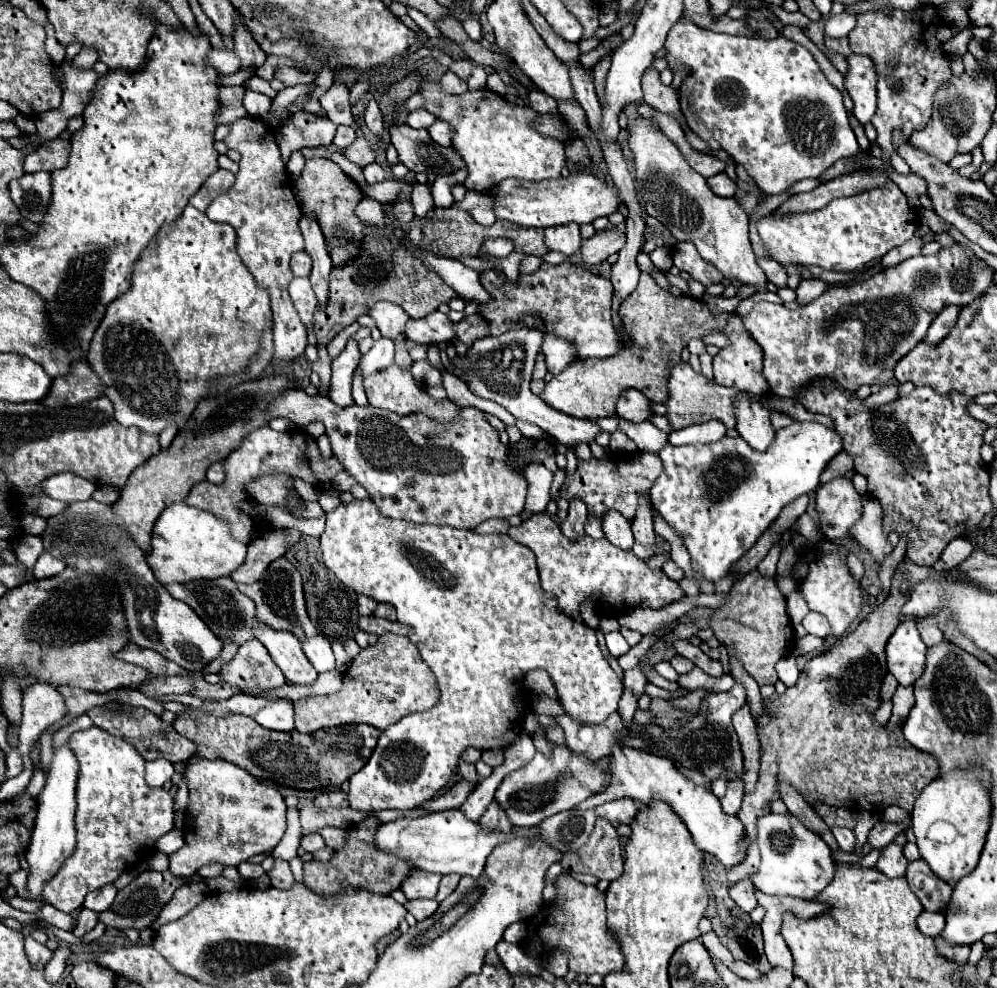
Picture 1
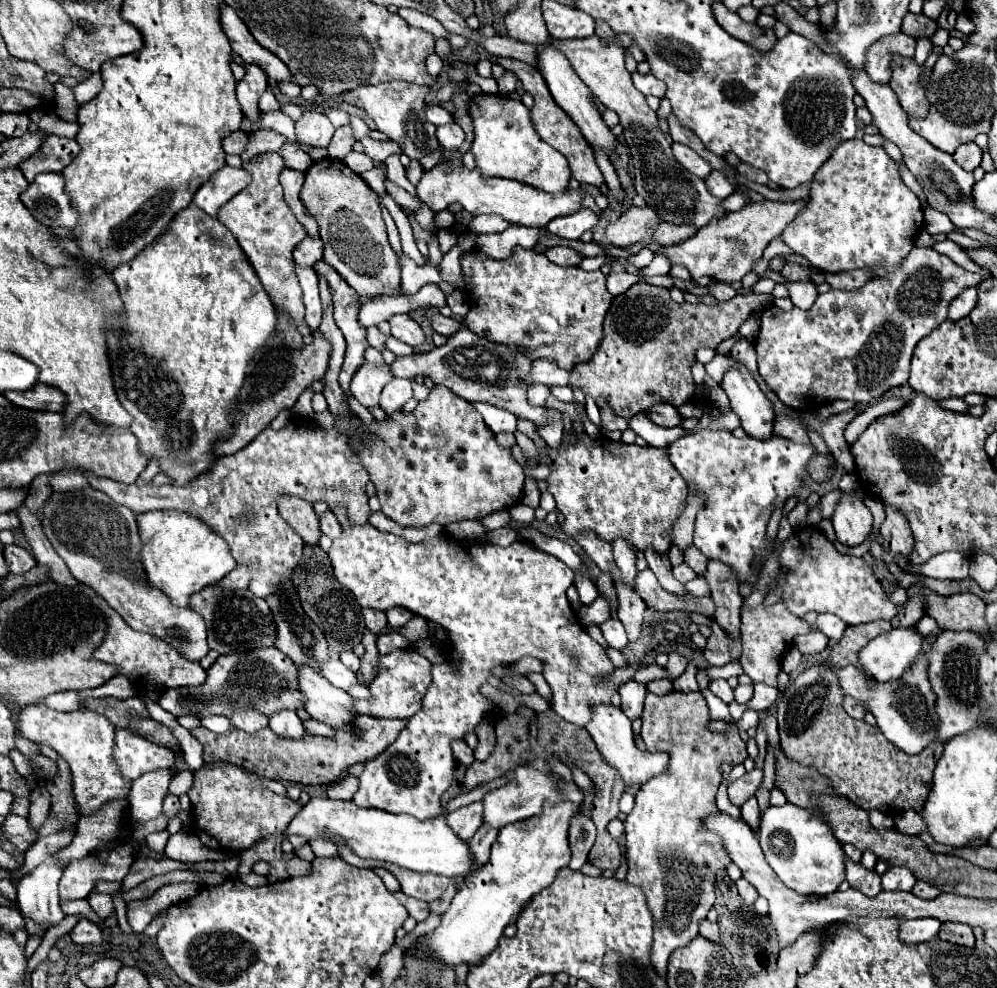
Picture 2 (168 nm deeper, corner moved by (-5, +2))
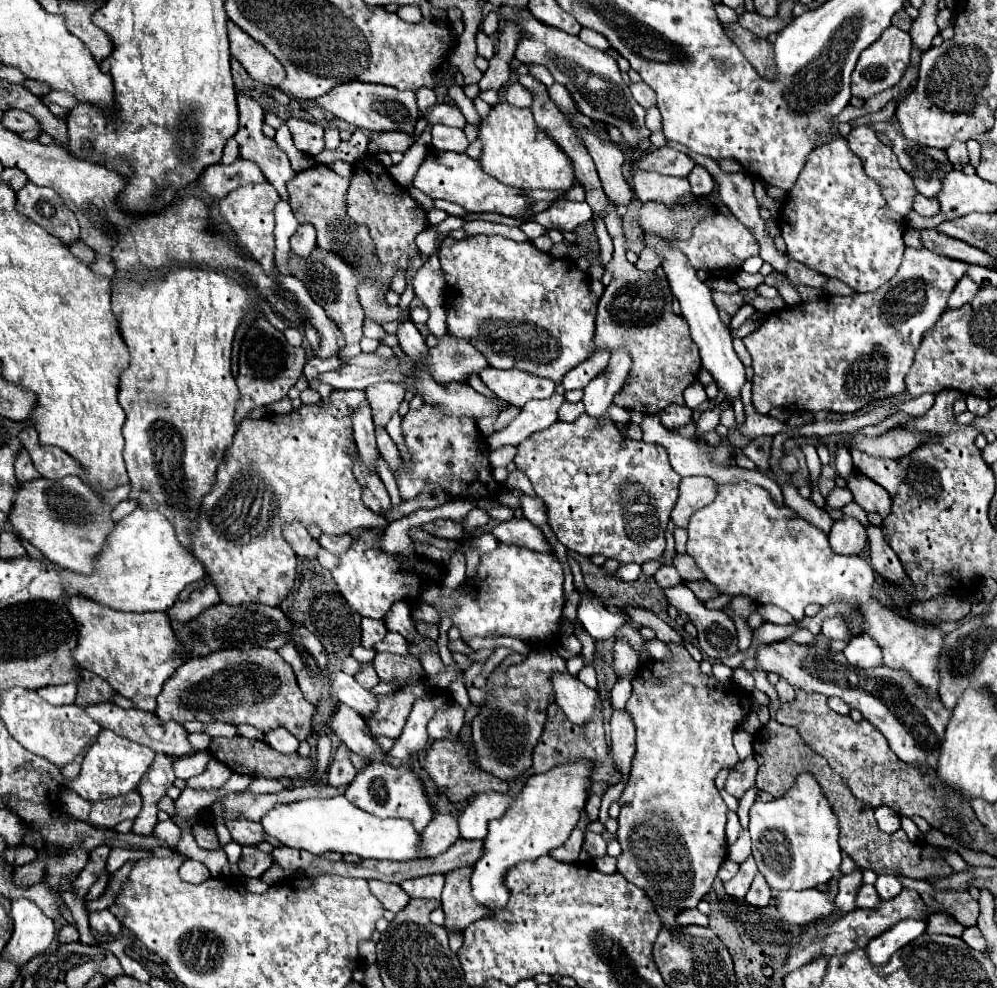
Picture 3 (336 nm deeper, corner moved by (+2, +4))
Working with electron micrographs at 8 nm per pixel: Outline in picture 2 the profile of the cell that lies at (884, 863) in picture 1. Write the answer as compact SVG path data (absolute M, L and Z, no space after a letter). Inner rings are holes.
M888 869L882 875L882 887L886 891L894 891L894 889L902 889L902 891L910 891L916 883L916 877L910 869Z

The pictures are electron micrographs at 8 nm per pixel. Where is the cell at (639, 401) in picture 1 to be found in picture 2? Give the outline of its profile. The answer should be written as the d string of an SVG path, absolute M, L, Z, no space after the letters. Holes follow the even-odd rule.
M656 403L652 405L648 411L644 411L644 415L654 421L656 425L662 425L662 427L678 427L682 417L678 415L678 409L668 405L668 403Z

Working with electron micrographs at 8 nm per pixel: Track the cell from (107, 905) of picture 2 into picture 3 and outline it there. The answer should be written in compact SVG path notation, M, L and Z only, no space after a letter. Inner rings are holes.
M97 911L89 915L89 925L93 931L97 933L109 933L109 935L117 935L121 931L121 923L117 921L117 917L111 911Z

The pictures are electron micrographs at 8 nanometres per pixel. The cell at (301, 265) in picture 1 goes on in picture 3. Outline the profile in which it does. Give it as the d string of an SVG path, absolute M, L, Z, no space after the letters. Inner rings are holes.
M307 223L307 225L299 225L295 235L291 237L291 251L301 255L301 257L307 257L313 249L315 249L315 229Z

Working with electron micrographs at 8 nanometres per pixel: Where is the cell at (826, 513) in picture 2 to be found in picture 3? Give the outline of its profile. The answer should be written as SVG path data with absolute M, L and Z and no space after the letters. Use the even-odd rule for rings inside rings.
M835 487L831 491L831 495L827 497L827 505L837 507L837 509L841 509L843 505L847 505L851 501L853 501L853 495L851 495L851 491L847 487Z

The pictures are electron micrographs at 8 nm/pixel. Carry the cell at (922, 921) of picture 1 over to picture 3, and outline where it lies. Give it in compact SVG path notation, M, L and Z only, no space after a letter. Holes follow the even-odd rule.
M905 919L897 925L893 925L883 935L879 935L867 943L869 961L877 967L885 965L895 951L899 951L903 945L907 945L909 941L919 937L923 931L925 931L925 921L917 921L917 919Z

